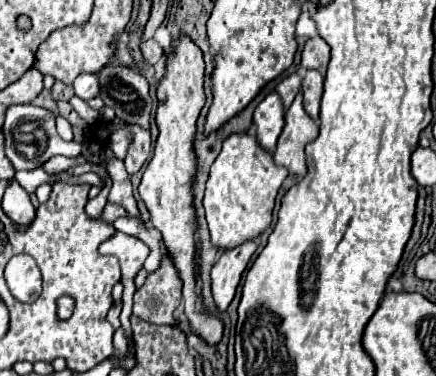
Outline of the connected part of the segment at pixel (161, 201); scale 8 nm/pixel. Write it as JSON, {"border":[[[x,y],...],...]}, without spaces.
{"border":[[[181,35],[173,41],[173,49],[169,51],[165,59],[165,75],[159,79],[157,85],[157,127],[159,137],[155,141],[155,155],[149,161],[141,185],[139,195],[145,201],[151,223],[161,231],[165,249],[171,253],[171,259],[175,261],[175,267],[179,269],[182,280],[182,295],[185,302],[185,313],[191,321],[193,333],[205,339],[207,343],[215,345],[221,341],[223,335],[223,323],[219,319],[206,312],[205,306],[197,305],[199,292],[196,287],[195,277],[195,243],[197,243],[197,219],[193,209],[193,189],[191,181],[195,175],[195,153],[193,153],[193,135],[195,135],[195,123],[201,113],[201,107],[205,103],[203,93],[203,53],[193,43],[189,35]]]}

